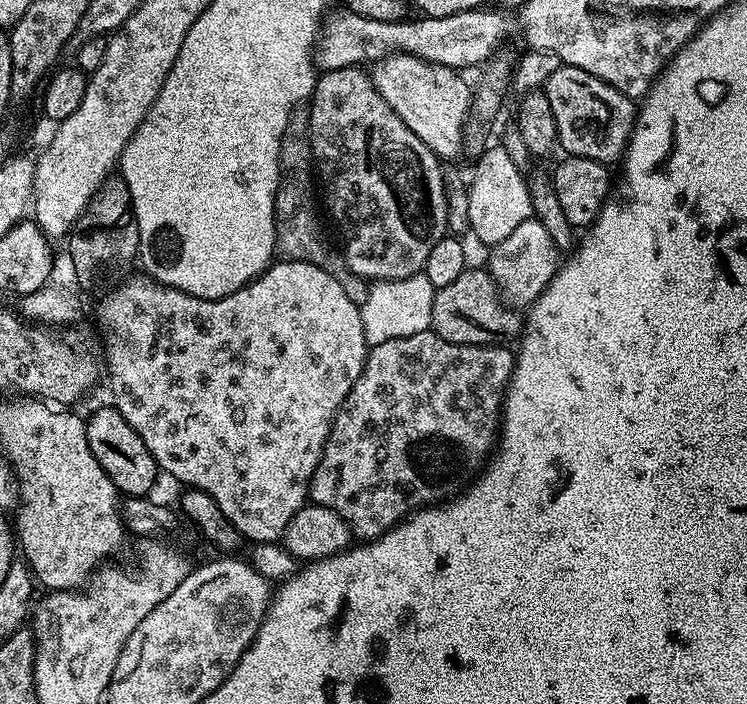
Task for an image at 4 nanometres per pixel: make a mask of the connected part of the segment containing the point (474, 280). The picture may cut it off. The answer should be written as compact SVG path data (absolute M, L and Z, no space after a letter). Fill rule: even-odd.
M465 267L464 272L450 282L450 286L435 289L431 331L446 338L446 342L504 346L519 337L522 316L516 313L519 311L515 307L506 306L491 272L480 268Z

